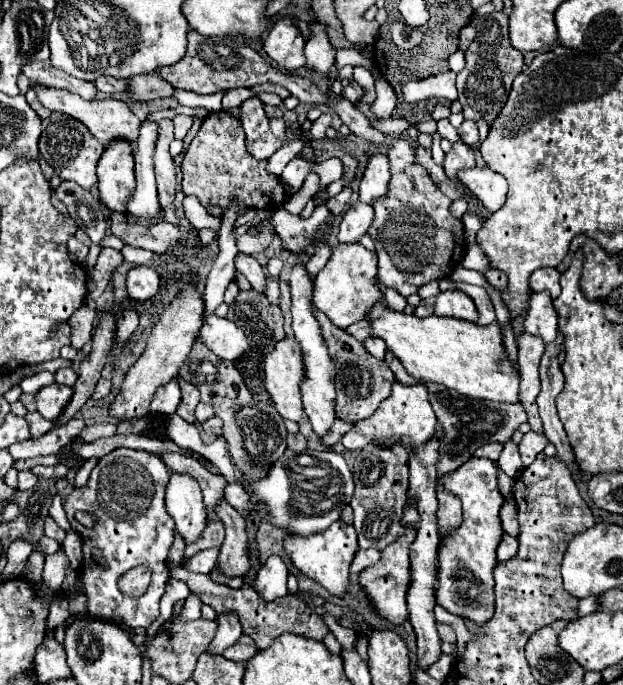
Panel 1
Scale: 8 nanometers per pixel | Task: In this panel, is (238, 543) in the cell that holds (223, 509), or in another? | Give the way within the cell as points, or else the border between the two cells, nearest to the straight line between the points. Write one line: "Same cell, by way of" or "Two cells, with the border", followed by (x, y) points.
Same cell, by way of (233, 514), (239, 538)

